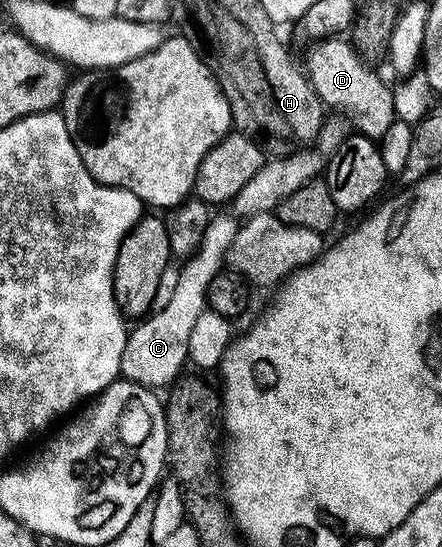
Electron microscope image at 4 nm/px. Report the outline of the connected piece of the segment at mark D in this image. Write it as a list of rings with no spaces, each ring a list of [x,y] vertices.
[[[328,37],[323,41],[316,41],[312,48],[308,51],[308,67],[306,63],[306,74],[308,80],[312,83],[312,88],[316,90],[316,95],[320,98],[320,102],[325,108],[334,110],[336,113],[343,113],[350,120],[357,132],[368,136],[373,141],[380,141],[397,120],[394,101],[392,100],[393,88],[387,87],[374,72],[371,71],[369,64],[361,55],[352,48],[351,42],[344,37]]]

